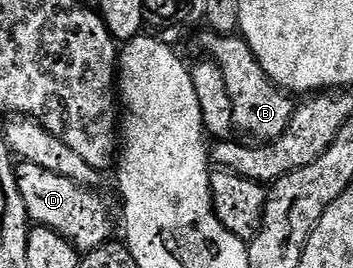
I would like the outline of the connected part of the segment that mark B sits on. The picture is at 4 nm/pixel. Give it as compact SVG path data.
M209 29L203 32L198 39L199 45L206 50L207 56L213 58L216 65L220 65L228 81L228 97L232 97L235 132L247 140L259 143L271 143L273 139L280 137L288 129L290 118L295 113L295 100L290 100L293 98L275 85L268 73L264 73L260 61L241 34L215 35Z

